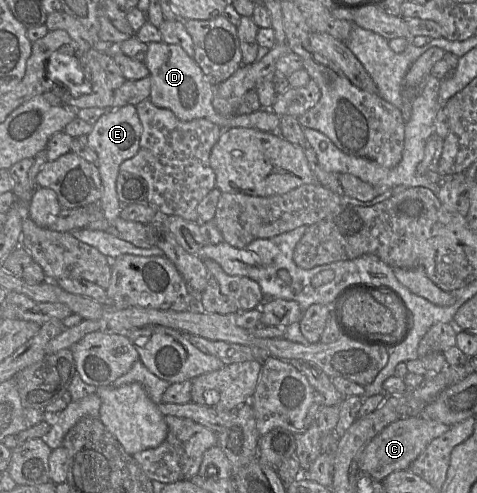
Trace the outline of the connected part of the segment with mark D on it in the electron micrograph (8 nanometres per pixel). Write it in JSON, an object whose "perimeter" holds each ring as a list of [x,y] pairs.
{"perimeter":[[[163,41],[149,43],[144,64],[148,68],[151,78],[149,100],[157,107],[172,111],[181,121],[204,118],[222,129],[245,127],[264,132],[272,132],[280,126],[281,116],[264,108],[243,115],[222,116],[218,114],[212,105],[214,84],[207,79],[195,60],[179,45]]]}

